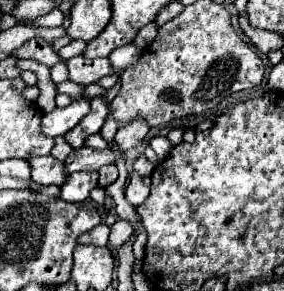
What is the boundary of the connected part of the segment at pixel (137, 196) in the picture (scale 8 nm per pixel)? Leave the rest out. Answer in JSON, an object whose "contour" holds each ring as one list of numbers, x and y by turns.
{"contour":[[132,171,130,183,128,183,128,187,126,187,126,199,128,199,134,207,138,207,138,205,146,199,148,193,150,193,150,175,140,175,140,173]]}

